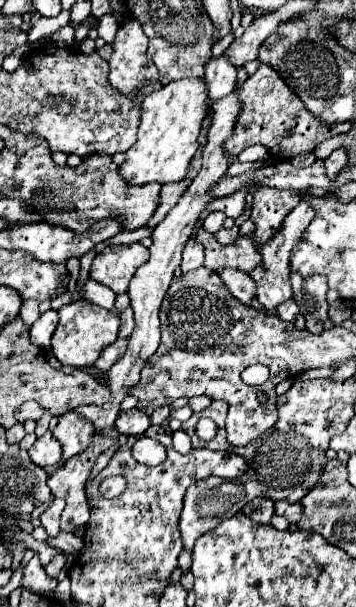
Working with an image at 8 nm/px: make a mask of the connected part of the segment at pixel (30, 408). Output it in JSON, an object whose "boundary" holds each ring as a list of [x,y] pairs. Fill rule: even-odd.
{"boundary":[[[26,401],[26,403],[22,403],[22,407],[18,409],[16,419],[18,419],[20,423],[24,423],[24,421],[28,421],[28,419],[38,421],[44,413],[46,413],[46,409],[44,409],[40,403],[36,403],[36,401]]]}

